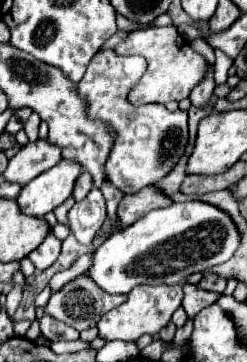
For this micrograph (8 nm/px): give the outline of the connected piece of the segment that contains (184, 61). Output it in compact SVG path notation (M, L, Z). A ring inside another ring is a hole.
M174 25L168 27L150 27L150 29L136 29L130 37L114 49L118 55L142 55L148 61L148 69L138 85L130 91L130 103L168 103L180 101L190 95L192 87L202 81L206 73L206 59L192 51L184 37L176 31Z

